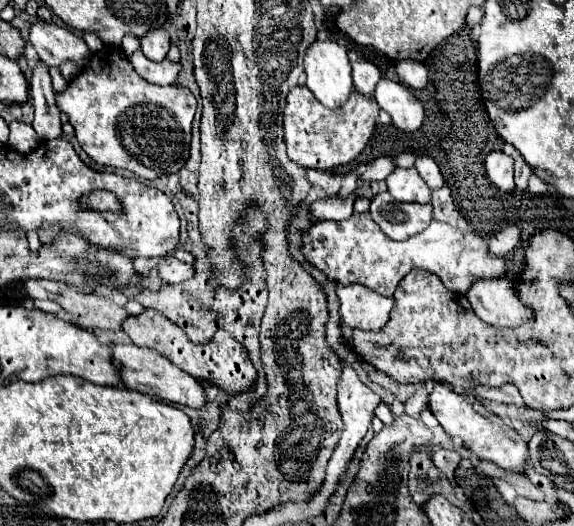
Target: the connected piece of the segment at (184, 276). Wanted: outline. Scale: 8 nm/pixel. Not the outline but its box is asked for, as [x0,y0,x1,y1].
[159,255,195,283]

